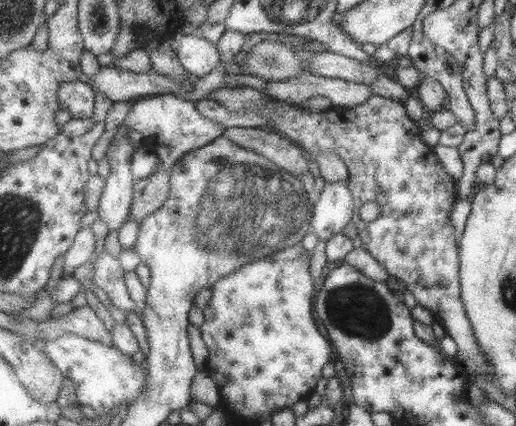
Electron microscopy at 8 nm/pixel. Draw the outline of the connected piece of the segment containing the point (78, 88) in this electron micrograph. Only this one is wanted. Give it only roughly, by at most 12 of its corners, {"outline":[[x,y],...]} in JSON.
{"outline":[[86,78],[64,81],[60,109],[93,118],[96,90]]}

